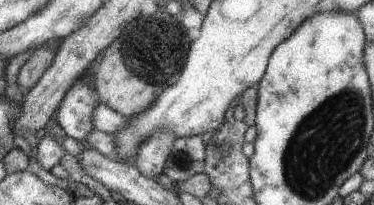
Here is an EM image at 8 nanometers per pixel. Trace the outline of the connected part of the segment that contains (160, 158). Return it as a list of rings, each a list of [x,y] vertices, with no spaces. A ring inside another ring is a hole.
[[[155,132],[151,134],[137,150],[133,160],[134,167],[145,176],[145,178],[156,179],[161,172],[177,136],[173,132]]]

